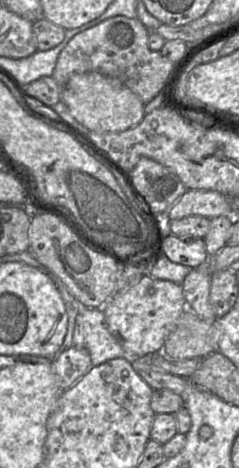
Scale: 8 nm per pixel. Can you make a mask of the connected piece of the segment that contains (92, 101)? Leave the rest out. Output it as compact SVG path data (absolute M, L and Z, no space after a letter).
M97 72L76 73L62 88L61 101L84 127L96 133L122 132L144 118L144 103L118 79Z

